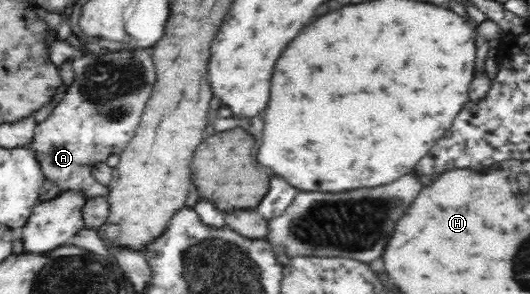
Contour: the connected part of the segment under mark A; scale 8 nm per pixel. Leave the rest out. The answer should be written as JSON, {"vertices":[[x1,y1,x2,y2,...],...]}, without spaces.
{"vertices":[[136,47,136,50,107,50,103,55,97,52,97,55,75,56,72,69,73,83,68,86,65,96,59,99,55,109,49,113,49,117,36,125,33,139,27,147,39,164,44,178,56,185,59,194,65,191,79,191,88,200,107,195,109,187,106,188,95,179,93,167,99,163,106,163,111,155,120,155,135,135,147,101,150,100,155,88,157,74,152,58,152,47]]}

